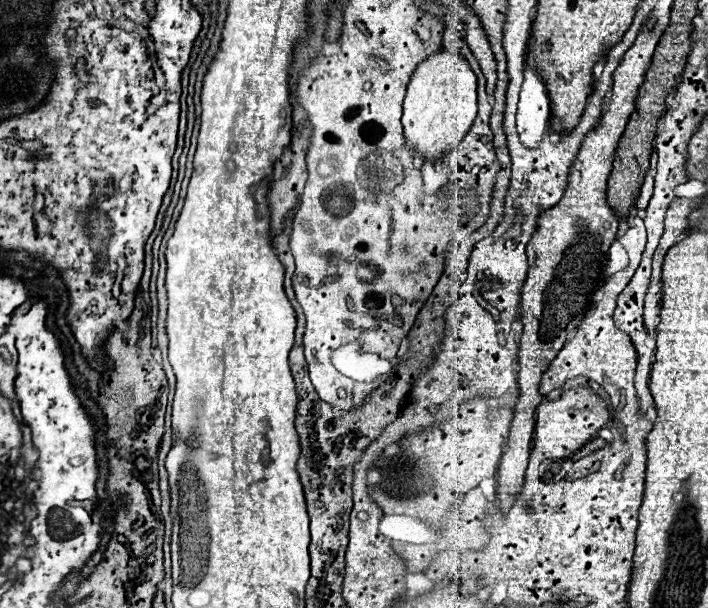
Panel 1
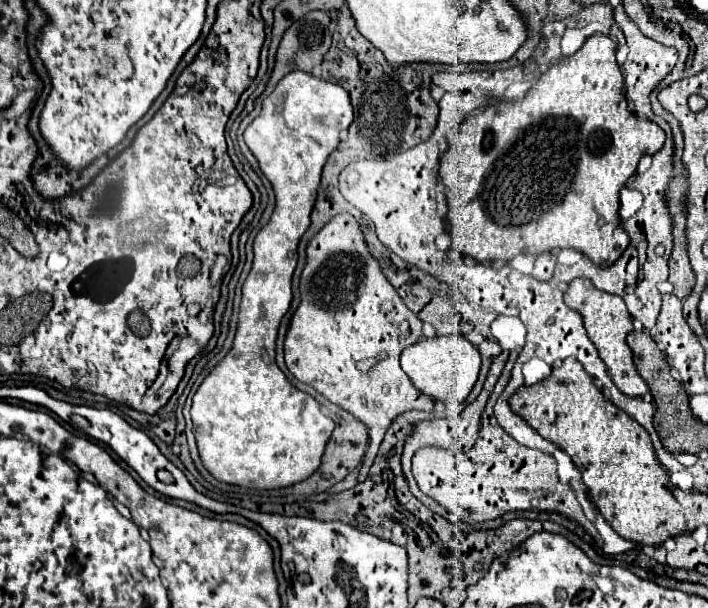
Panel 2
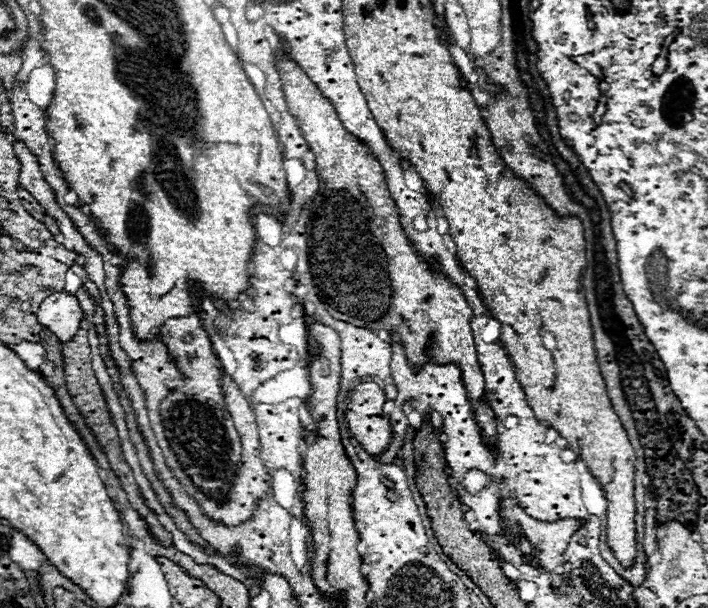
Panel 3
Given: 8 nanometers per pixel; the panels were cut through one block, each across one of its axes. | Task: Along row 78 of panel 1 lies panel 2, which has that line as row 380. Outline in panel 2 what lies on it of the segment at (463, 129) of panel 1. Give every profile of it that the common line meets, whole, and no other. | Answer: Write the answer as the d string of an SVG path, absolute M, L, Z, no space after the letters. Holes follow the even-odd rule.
M458 334L436 336L432 340L420 340L408 346L402 352L400 364L402 370L408 374L408 378L412 380L412 384L432 400L462 404L478 380L480 352L466 340L466 336Z

